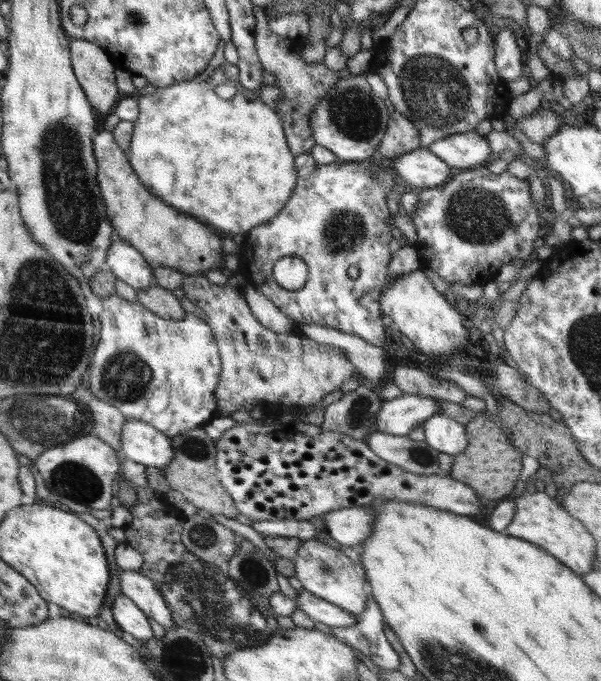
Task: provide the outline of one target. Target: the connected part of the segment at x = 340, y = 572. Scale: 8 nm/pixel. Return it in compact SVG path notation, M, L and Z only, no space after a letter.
M316 539L302 540L300 548L293 559L296 577L304 590L317 598L329 601L352 617L358 617L367 606L369 594L367 585L358 568L339 549L330 547Z

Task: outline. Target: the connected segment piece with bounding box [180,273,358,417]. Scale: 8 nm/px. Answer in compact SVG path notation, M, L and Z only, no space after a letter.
M202 273L185 275L180 288L184 290L186 300L197 304L205 312L206 318L202 320L210 325L219 350L222 373L216 388L217 416L232 416L236 410L242 408L250 411L259 403L280 402L282 406L312 407L312 404L318 404L326 394L339 390L344 382L358 374L358 366L350 362L340 348L320 344L308 336L303 339L291 333L278 334L260 324L252 314L244 293L239 290L226 284L211 284Z

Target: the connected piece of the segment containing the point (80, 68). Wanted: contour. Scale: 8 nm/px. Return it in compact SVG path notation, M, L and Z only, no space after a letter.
M84 38L70 40L69 51L73 71L82 91L85 92L91 108L95 108L102 114L109 115L121 99L120 90L118 90L116 84L116 66L104 49Z

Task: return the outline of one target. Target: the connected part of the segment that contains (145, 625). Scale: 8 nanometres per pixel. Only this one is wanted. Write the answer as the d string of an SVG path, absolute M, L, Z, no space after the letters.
M118 596L112 606L113 620L122 632L131 634L138 641L146 643L153 638L150 620L144 612L126 596Z

